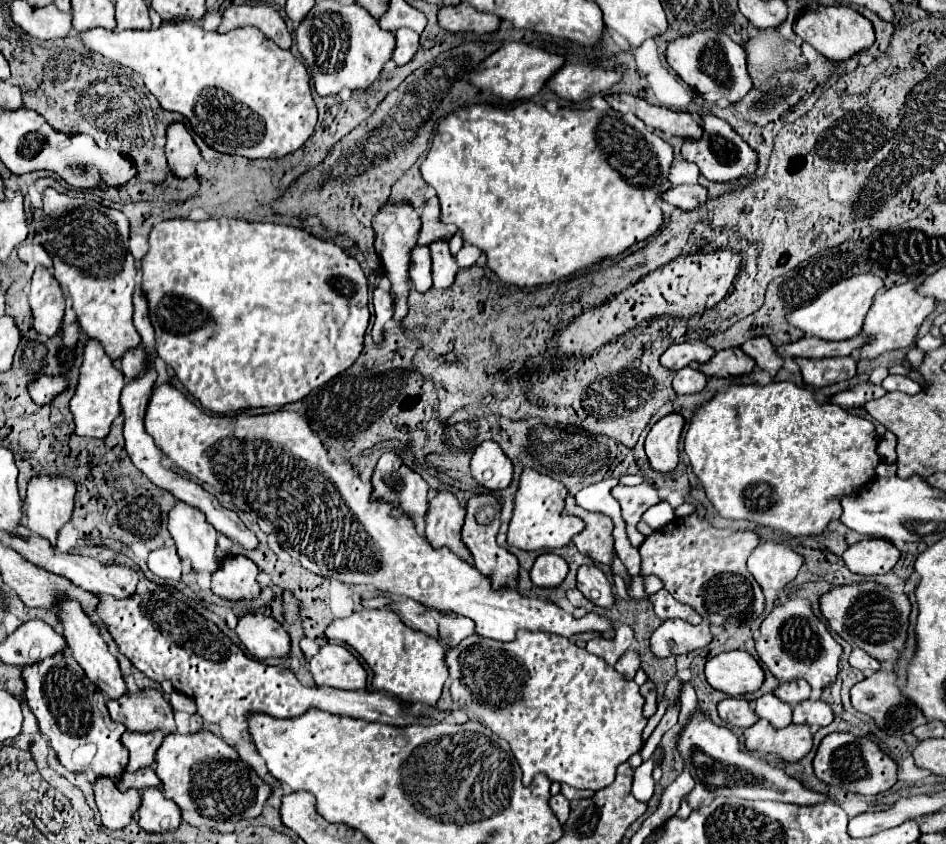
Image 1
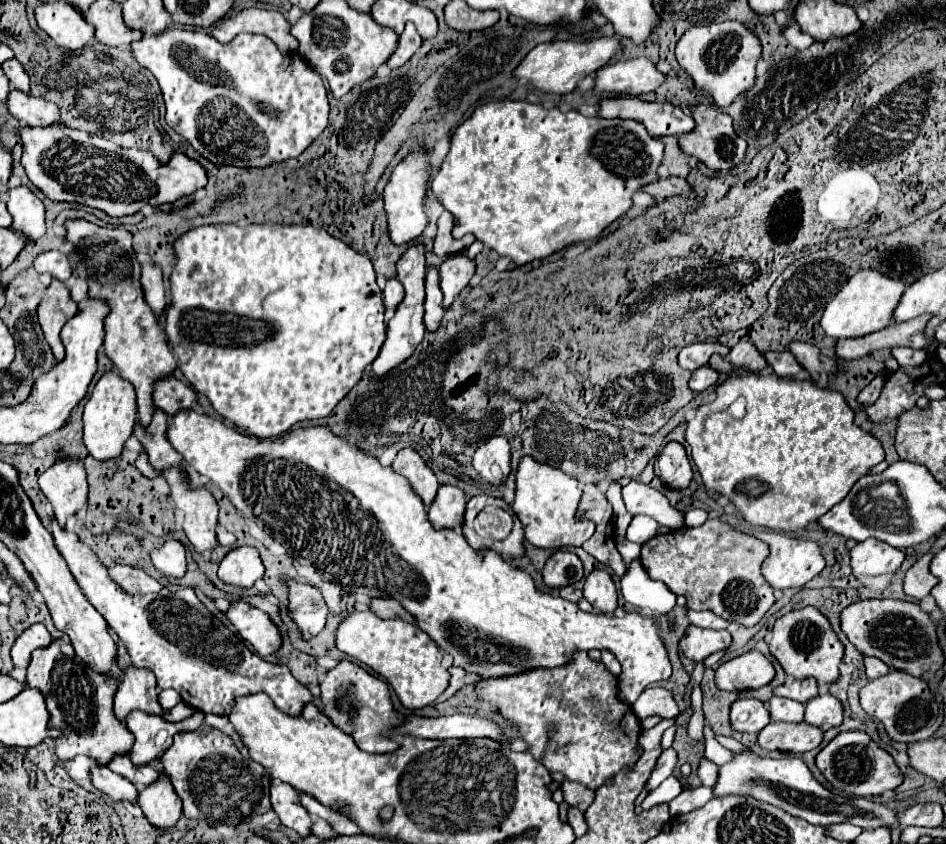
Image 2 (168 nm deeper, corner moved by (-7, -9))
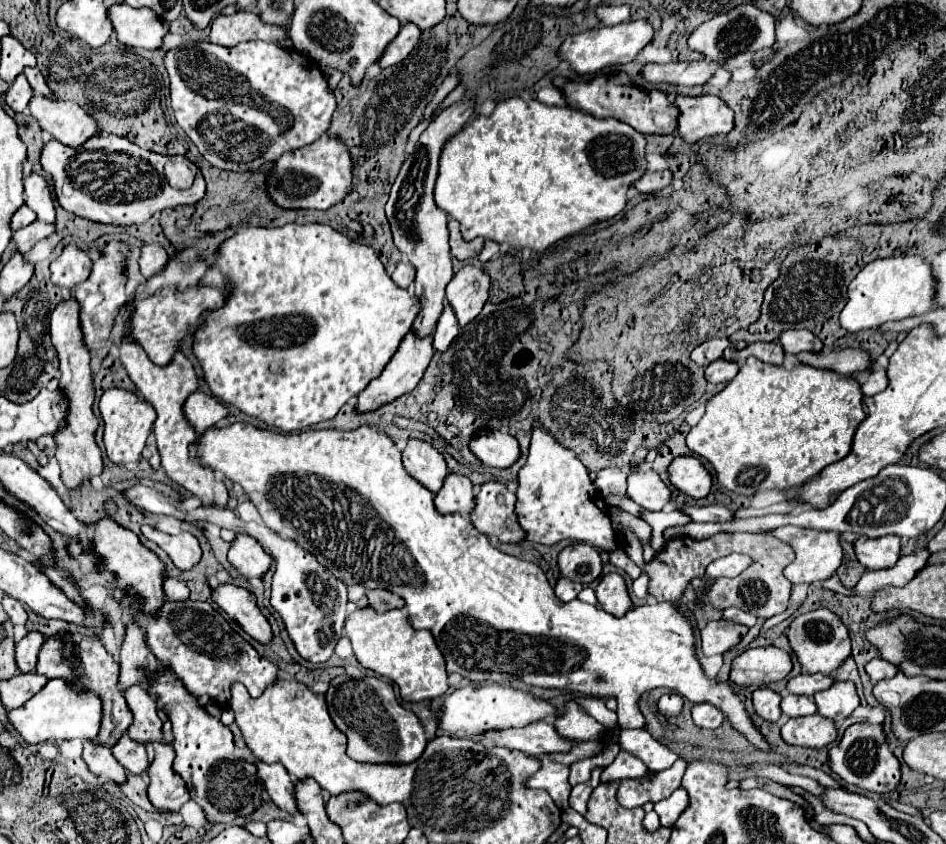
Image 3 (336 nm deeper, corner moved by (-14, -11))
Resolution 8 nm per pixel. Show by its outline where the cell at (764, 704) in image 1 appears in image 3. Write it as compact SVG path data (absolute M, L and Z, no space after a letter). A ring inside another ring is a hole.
M785 695L781 701L781 709L787 711L789 717L803 717L817 711L817 705L811 697L805 695Z

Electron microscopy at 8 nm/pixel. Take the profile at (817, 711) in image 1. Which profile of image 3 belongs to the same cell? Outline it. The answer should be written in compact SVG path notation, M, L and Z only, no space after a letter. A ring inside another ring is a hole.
M835 681L829 689L813 695L817 711L833 721L843 721L859 707L859 695L853 681Z

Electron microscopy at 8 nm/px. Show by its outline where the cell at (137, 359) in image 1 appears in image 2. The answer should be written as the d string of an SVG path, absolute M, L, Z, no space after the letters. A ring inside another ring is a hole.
M160 377L154 383L152 399L156 407L164 409L168 415L174 415L180 409L188 409L194 403L196 393L174 377Z

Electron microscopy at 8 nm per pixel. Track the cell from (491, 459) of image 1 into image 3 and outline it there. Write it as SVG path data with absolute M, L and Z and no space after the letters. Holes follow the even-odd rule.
M497 429L479 431L471 439L469 449L485 465L497 467L497 469L511 467L519 459L519 443L517 443L517 439L513 435L501 433Z

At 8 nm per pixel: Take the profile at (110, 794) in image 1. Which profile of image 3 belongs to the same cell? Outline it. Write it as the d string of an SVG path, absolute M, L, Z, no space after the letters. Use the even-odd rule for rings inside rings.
M85 739L83 741L83 759L85 759L87 767L91 769L91 773L95 773L95 775L105 773L111 781L125 783L125 769L113 757L113 753L107 745Z

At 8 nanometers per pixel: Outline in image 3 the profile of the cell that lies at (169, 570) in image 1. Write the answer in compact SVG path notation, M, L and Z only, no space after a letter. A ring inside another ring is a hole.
M143 525L141 533L149 541L155 541L171 557L171 561L175 563L175 567L181 569L181 571L191 569L201 559L199 541L189 531L183 531L179 535L169 535L169 533L163 533L163 531L159 531L159 529L151 527L151 525Z

